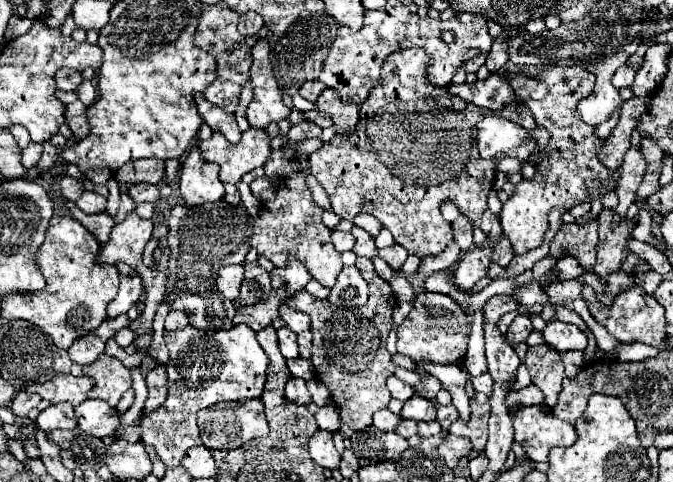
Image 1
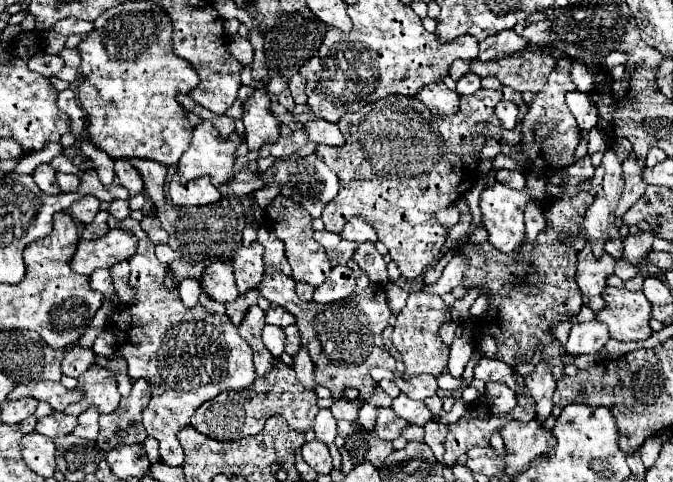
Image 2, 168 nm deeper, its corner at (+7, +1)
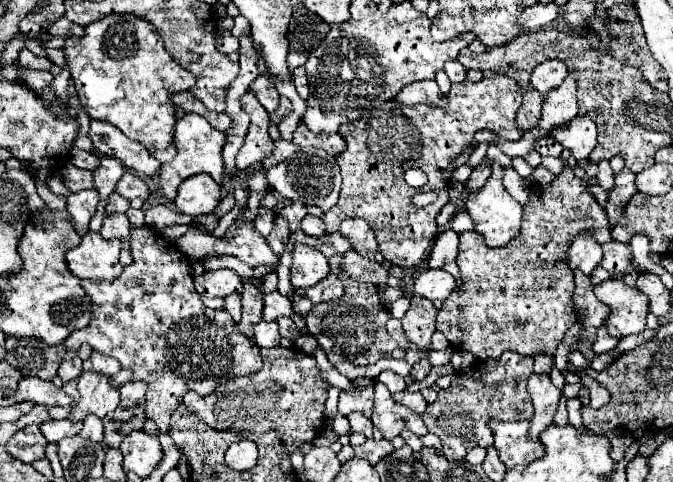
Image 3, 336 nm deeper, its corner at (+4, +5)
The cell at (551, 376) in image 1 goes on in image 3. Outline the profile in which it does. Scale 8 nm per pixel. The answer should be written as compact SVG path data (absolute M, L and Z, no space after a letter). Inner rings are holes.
M533 373L529 377L527 391L529 391L531 403L535 407L535 415L531 419L531 427L529 427L527 435L529 435L529 439L535 441L553 423L553 415L559 407L561 391L551 383L549 375L537 375L537 373Z

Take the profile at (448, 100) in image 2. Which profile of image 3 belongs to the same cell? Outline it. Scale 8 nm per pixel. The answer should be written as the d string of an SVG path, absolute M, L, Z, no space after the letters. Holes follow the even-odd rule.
M433 79L431 81L415 81L407 87L403 87L401 93L397 93L395 101L405 103L405 105L417 105L417 103L437 105L437 101L441 101L441 93Z

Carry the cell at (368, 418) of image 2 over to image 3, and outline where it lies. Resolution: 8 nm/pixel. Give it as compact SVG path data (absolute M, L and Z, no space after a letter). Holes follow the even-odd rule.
M351 413L351 415L347 415L347 419L351 425L351 431L357 431L357 433L365 435L367 439L373 439L373 423L367 417L363 417L361 413Z

